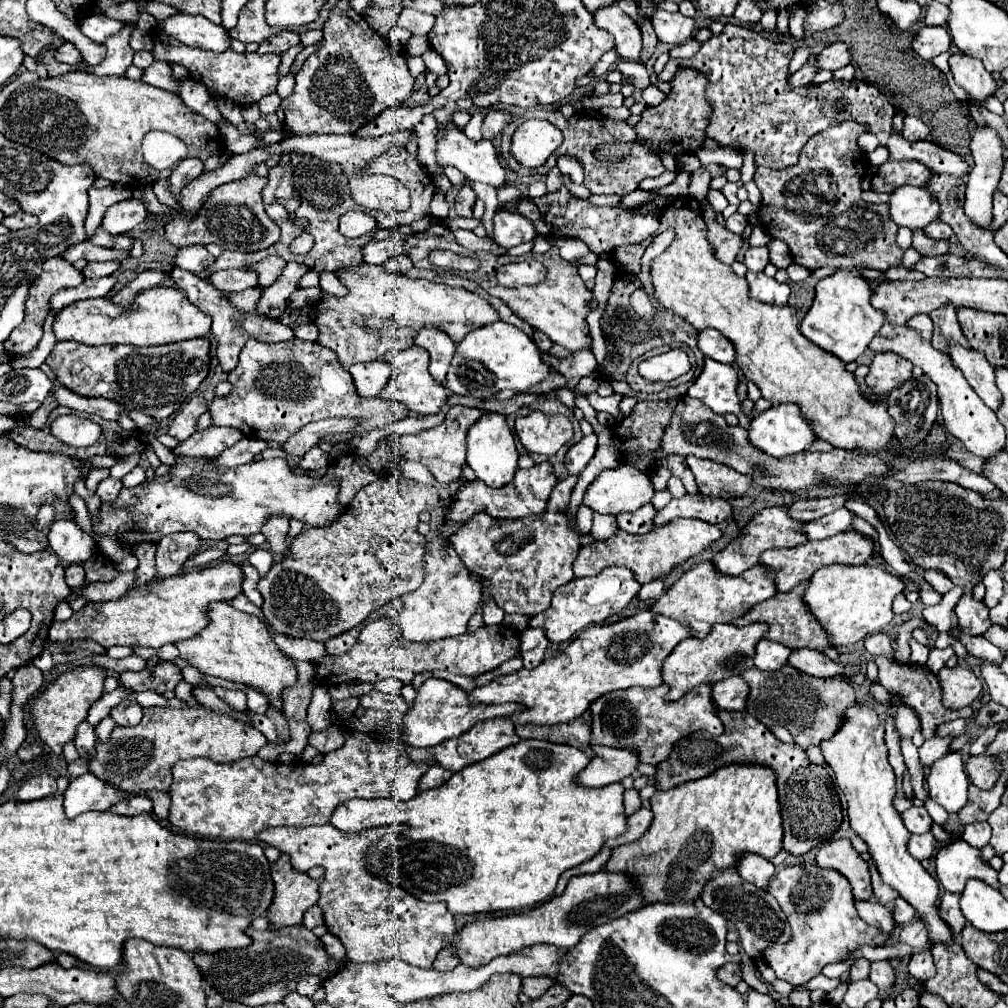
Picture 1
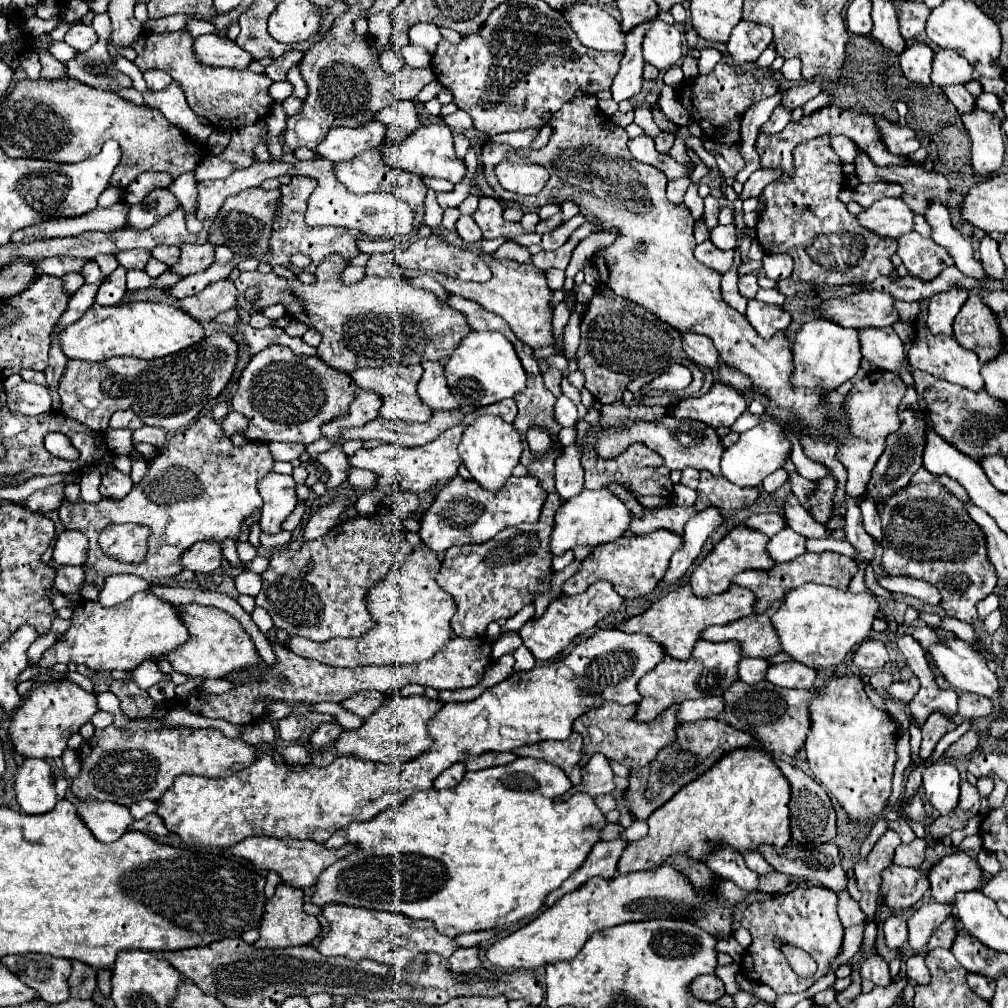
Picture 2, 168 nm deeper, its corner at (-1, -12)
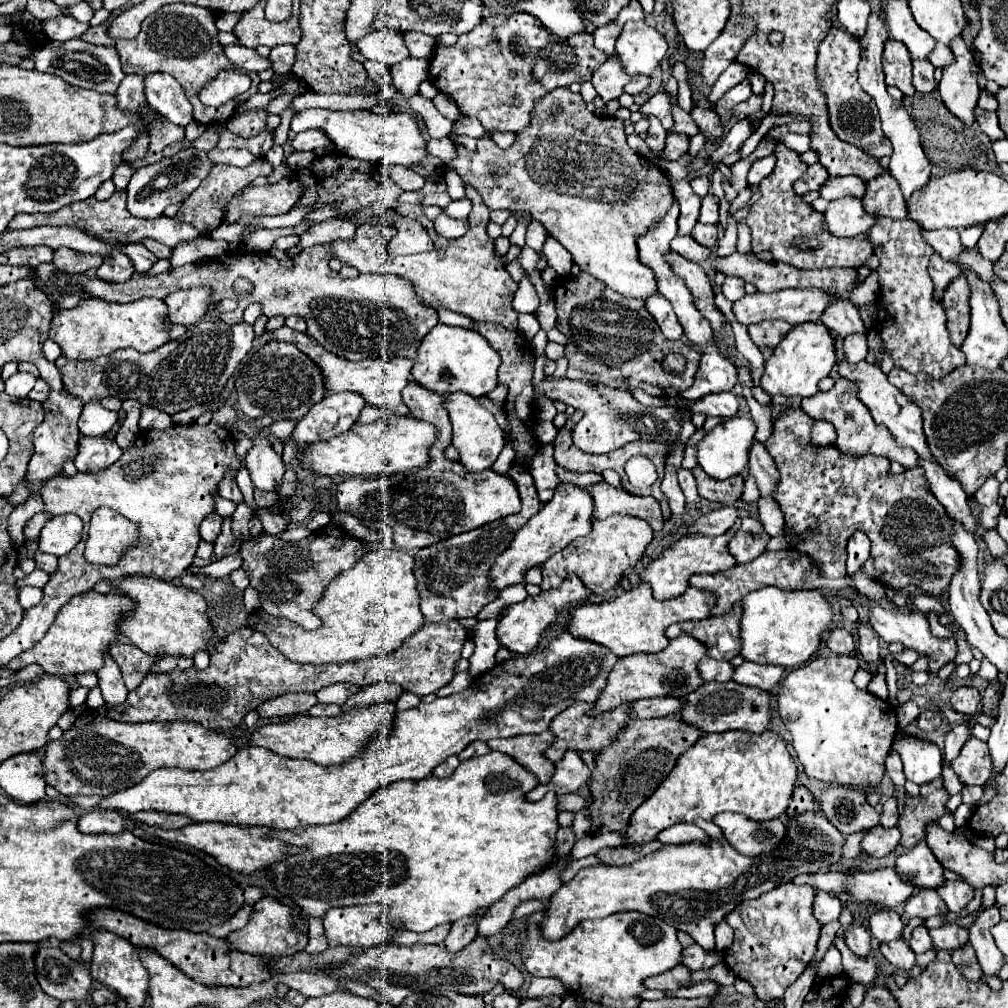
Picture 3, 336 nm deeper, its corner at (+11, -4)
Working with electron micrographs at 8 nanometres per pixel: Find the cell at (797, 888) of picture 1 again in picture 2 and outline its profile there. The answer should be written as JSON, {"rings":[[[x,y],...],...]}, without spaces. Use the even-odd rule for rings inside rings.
{"rings":[[[823,886],[795,888],[793,892],[769,898],[765,902],[753,902],[747,906],[741,926],[747,928],[753,938],[751,946],[743,954],[741,972],[753,982],[767,984],[777,994],[795,994],[811,988],[815,980],[825,976],[829,962],[839,954],[843,942],[843,926],[837,916],[837,894]],[[787,944],[811,954],[811,958],[817,962],[815,976],[799,978],[793,972],[781,952],[781,948]]]}

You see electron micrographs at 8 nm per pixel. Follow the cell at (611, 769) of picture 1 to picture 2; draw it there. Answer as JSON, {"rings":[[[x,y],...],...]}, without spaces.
{"rings":[[[603,754],[591,756],[587,766],[583,766],[583,780],[579,786],[573,786],[569,794],[557,798],[557,800],[567,800],[575,792],[587,792],[589,796],[599,796],[599,794],[609,794],[615,784],[613,784],[613,772],[609,768],[609,760]]]}

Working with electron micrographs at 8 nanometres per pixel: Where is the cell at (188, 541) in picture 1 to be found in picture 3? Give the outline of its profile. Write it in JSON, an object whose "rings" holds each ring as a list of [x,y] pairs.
{"rings":[[[213,512],[211,516],[207,516],[207,518],[201,522],[201,526],[199,526],[199,536],[201,536],[201,540],[205,540],[205,542],[215,542],[215,538],[217,538],[217,534],[219,534],[219,530],[221,530],[221,524],[223,524],[223,518],[221,518],[217,512]]]}

